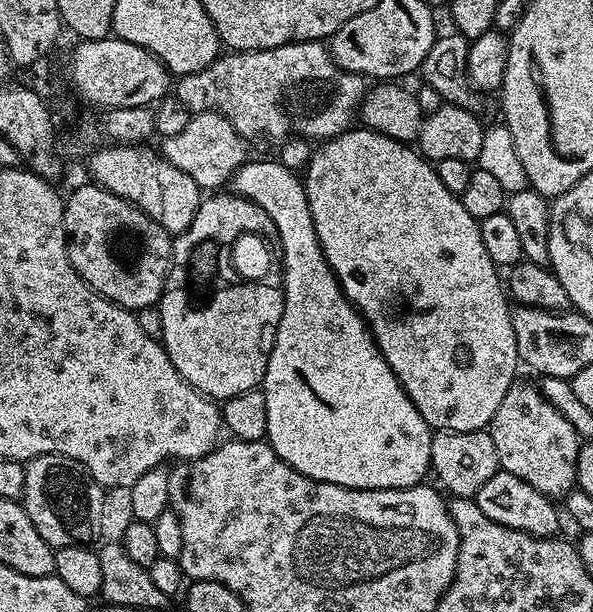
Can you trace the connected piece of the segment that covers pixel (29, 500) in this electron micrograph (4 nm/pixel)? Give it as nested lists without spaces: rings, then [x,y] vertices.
[[[44,454],[25,461],[24,494],[21,505],[28,518],[40,530],[40,538],[53,549],[73,544],[93,545],[101,537],[101,511],[104,510],[104,489],[90,477],[89,471],[67,456]]]

